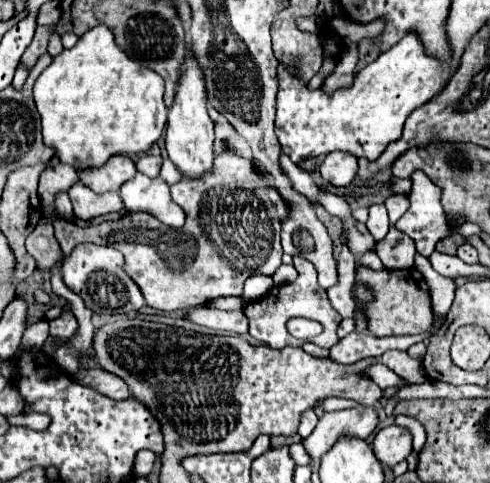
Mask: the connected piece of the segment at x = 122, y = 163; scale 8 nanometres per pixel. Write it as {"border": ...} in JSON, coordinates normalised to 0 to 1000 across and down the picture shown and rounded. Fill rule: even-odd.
{"border":[[[237,321],[208,350],[163,354],[163,375],[196,400],[216,400],[216,395],[241,395],[249,379],[269,371],[273,362],[278,362],[273,333],[265,325]]]}

